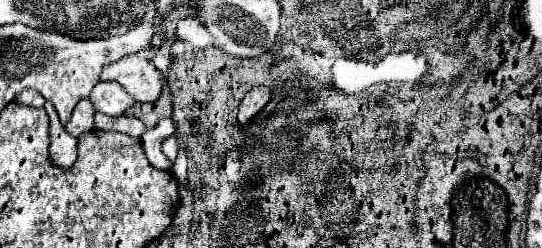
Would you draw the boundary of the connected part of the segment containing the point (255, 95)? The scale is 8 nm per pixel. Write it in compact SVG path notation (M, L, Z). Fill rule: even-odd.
M253 87L243 101L239 103L239 123L247 123L249 119L253 119L257 113L261 113L261 109L265 107L265 103L271 99L271 89L269 87Z

